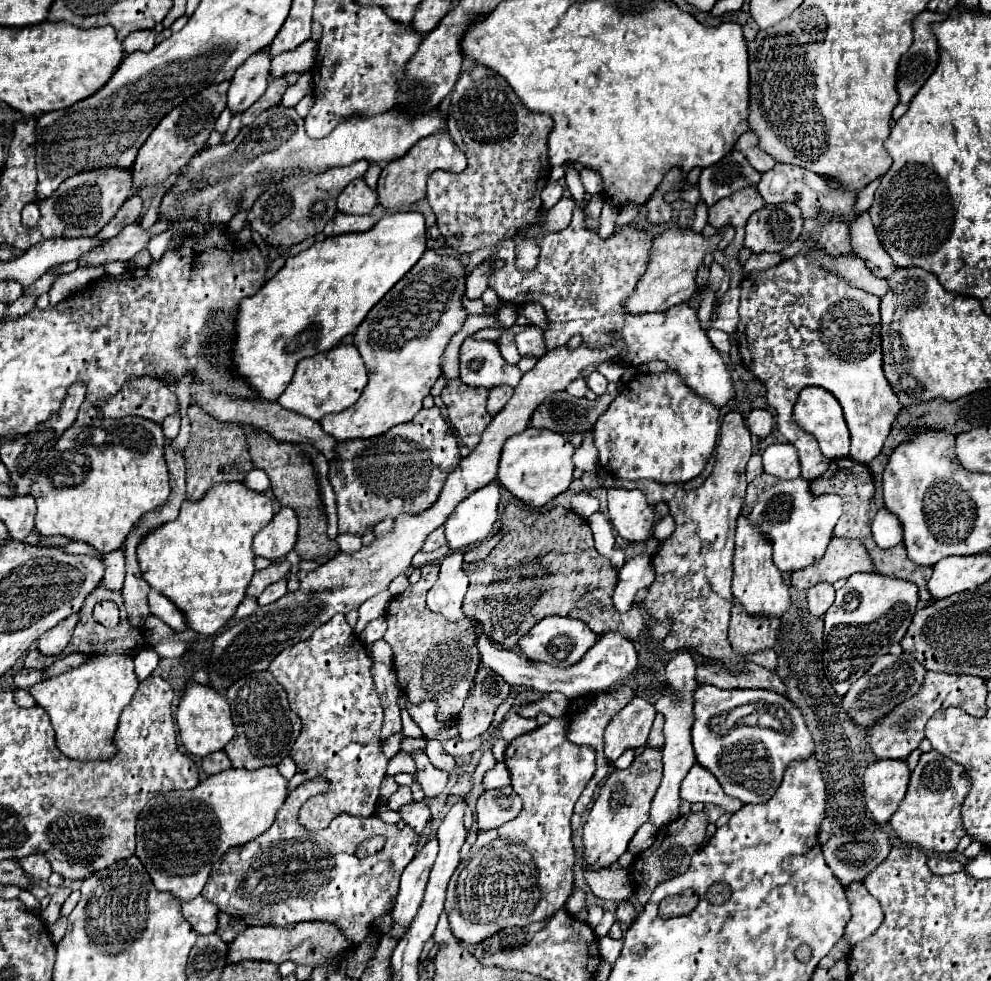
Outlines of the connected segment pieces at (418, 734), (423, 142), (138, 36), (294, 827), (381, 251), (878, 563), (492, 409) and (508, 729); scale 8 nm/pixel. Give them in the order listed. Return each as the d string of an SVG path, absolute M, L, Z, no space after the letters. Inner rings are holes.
M402 695L399 696L399 707L401 708L401 719L402 719L402 732L406 737L411 738L421 738L423 737L423 733L421 729L411 720L409 713L407 712L405 698L401 698Z
M441 130L439 134L433 134L431 138L421 138L403 158L397 158L395 162L389 162L381 176L379 176L379 202L383 208L393 210L399 206L407 206L413 202L419 202L425 198L425 184L433 170L449 170L449 172L463 172L467 168L465 154L455 146L451 134L447 130Z
M139 30L127 36L127 40L123 42L125 52L133 54L137 50L141 52L151 52L155 48L155 32L153 30Z
M323 780L305 782L297 790L293 790L287 796L285 804L279 808L279 816L275 818L269 830L265 830L253 842L241 848L229 850L221 858L221 868L209 874L209 880L201 896L211 904L215 904L221 912L231 914L235 918L243 918L249 926L291 928L291 926L297 926L299 922L329 922L329 924L335 924L339 932L347 938L347 942L351 944L351 950L363 944L369 932L373 930L375 920L393 910L397 890L399 890L399 876L417 852L419 834L415 830L409 830L409 826L399 830L395 824L387 824L379 816L357 818L349 814L337 816L325 830L309 832L299 824L299 810L311 796L325 790L327 790L327 782ZM373 834L385 836L385 848L373 856L357 858L355 848Z
M397 212L383 216L371 230L359 234L341 234L315 242L311 248L289 256L285 266L265 286L249 298L239 302L239 314L235 314L235 352L233 374L249 384L249 388L263 400L275 402L293 378L297 362L327 352L341 342L343 336L363 322L367 310L379 302L409 270L419 262L427 250L425 220L419 212Z
M871 538L871 558L877 568L875 572L879 572L883 576L909 580L909 582L917 584L921 600L925 600L925 602L931 600L931 594L927 590L927 582L929 582L933 570L931 570L931 566L919 566L919 564L911 562L907 558L903 544L897 544L895 548L889 548L889 550L881 550Z
M497 386L489 390L489 400L487 400L487 410L491 416L499 414L503 410L503 406L509 402L509 398L513 396L513 388L509 386Z
M509 714L509 716L499 724L499 728L491 734L491 740L493 740L493 738L501 738L501 740L511 742L511 740L515 740L517 736L523 736L523 734L535 730L535 728L537 728L537 720L535 720L535 718L523 718L523 716L519 716L519 714Z

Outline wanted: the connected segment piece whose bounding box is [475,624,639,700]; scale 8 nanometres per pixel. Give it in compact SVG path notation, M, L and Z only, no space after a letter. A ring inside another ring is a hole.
M475 624L475 634L477 634L479 652L481 652L481 666L493 668L497 674L501 674L513 686L515 684L529 686L529 688L535 688L543 694L561 692L569 700L573 700L573 698L583 696L587 692L603 692L603 690L609 690L613 686L627 684L635 676L639 676L639 672L637 672L637 652L635 652L633 642L627 640L627 638L621 638L621 634L615 634L615 632L601 634L599 640L595 642L595 646L591 650L587 650L587 654L575 666L569 666L567 670L547 666L545 662L531 662L529 658L519 656L511 650L493 648L493 642L483 634L481 624Z

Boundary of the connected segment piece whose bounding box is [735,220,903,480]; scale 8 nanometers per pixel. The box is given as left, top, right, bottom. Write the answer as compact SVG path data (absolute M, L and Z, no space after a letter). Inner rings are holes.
M831 220L807 238L793 258L763 272L757 282L755 276L743 282L741 320L735 332L743 366L765 384L767 402L777 412L777 430L797 448L803 468L801 478L805 480L815 480L823 474L830 459L823 456L813 436L793 420L793 406L803 388L821 386L837 396L849 426L849 458L859 464L869 464L881 452L885 438L903 410L883 374L879 298L851 286L835 272L823 268L817 258L809 256L811 250L819 248L831 258L857 256L851 246L849 226Z

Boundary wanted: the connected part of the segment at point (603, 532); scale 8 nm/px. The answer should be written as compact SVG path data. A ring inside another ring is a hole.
M595 512L591 518L589 518L589 526L593 530L593 536L595 536L595 548L605 554L611 564L615 568L621 568L627 560L625 560L625 552L619 548L615 548L615 534L613 534L613 526L611 522L607 520L607 516L603 512Z

